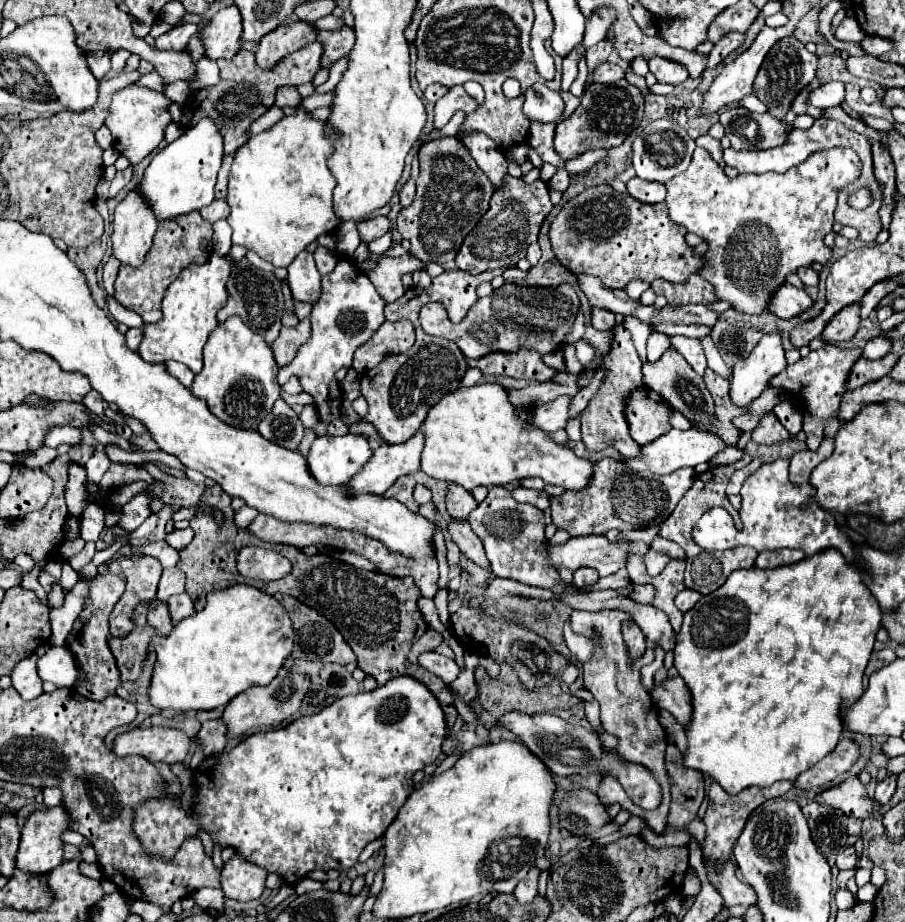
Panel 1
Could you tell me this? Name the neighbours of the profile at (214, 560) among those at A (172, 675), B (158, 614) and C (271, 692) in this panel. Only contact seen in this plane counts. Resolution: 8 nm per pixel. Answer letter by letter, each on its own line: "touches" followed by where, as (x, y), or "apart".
A: touches (227, 587)
B: apart
C: apart

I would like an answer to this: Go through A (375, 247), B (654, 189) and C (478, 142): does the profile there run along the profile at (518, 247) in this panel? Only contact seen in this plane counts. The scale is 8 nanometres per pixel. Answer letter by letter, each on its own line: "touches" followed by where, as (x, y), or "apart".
A: apart
B: apart
C: touches (502, 181)

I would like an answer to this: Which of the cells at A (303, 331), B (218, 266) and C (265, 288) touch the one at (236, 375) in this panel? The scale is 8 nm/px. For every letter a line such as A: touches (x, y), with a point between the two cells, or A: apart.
A: touches (274, 356)
B: touches (203, 347)
C: touches (248, 326)

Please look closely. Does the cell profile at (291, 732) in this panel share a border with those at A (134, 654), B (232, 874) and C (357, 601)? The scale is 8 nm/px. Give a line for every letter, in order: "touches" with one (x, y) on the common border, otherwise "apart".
A: apart
B: touches (252, 863)
C: touches (429, 690)

